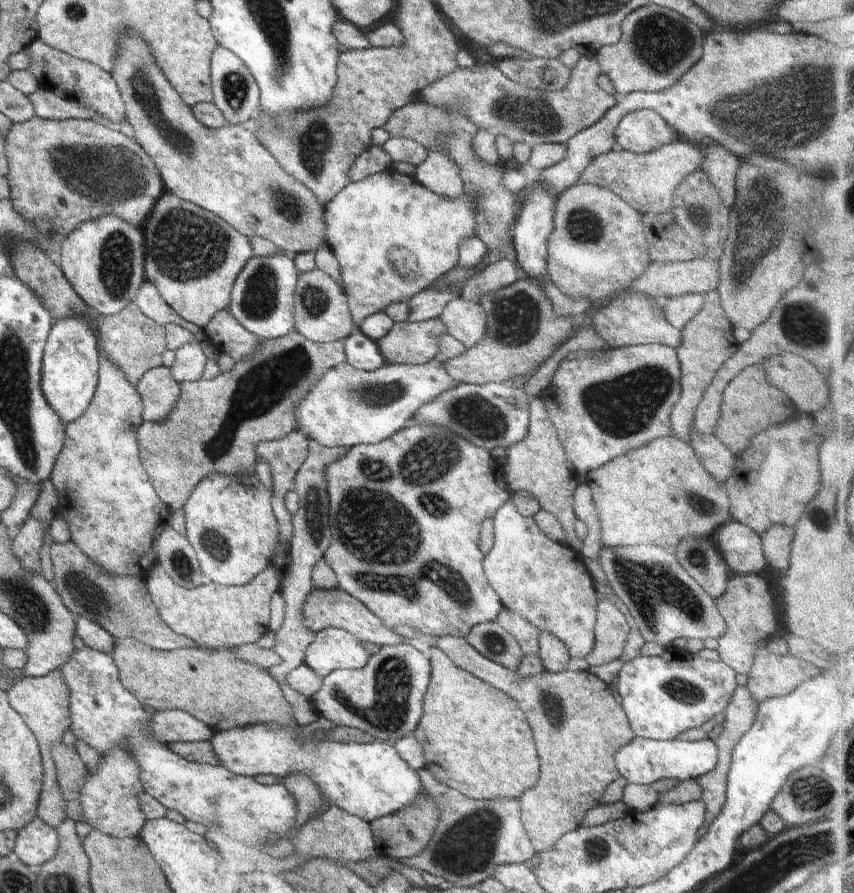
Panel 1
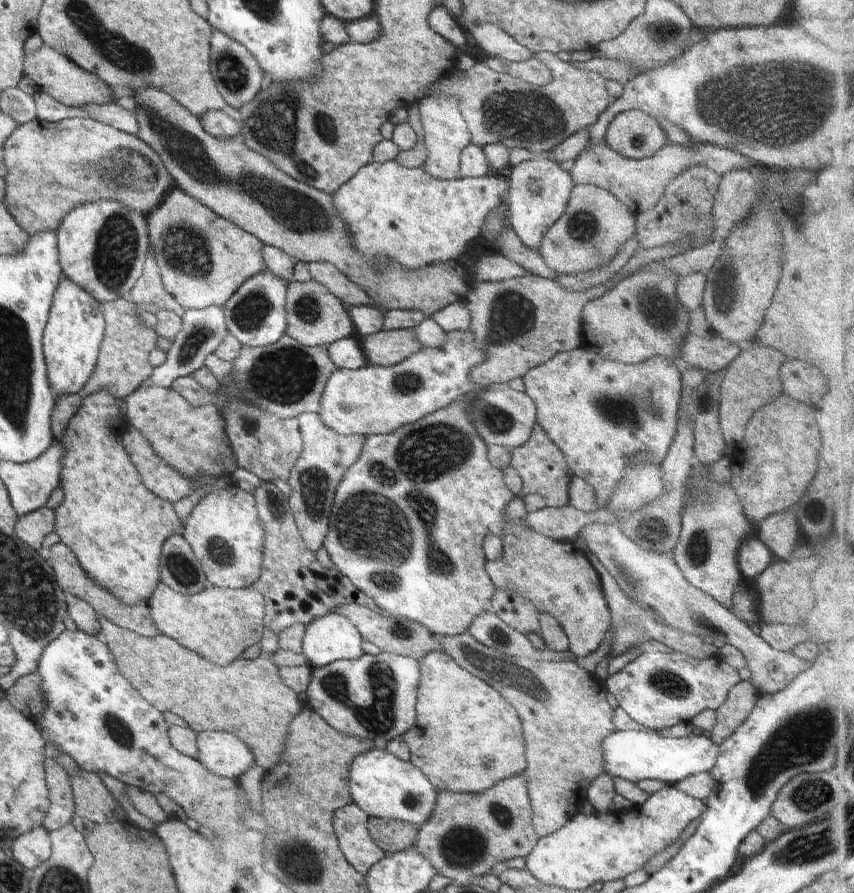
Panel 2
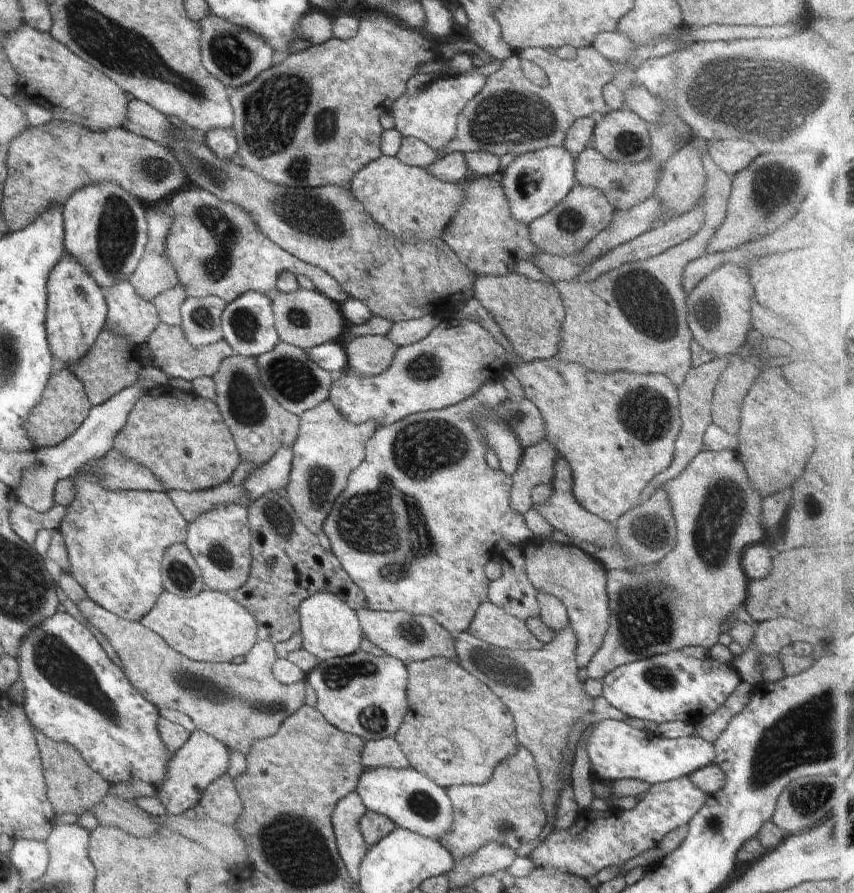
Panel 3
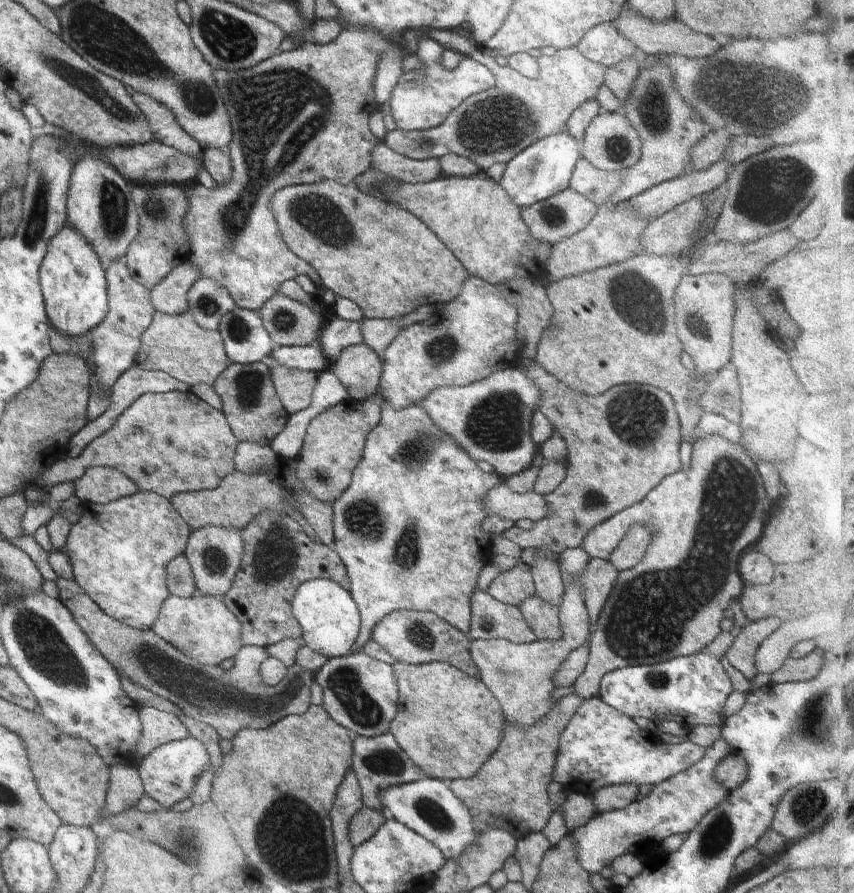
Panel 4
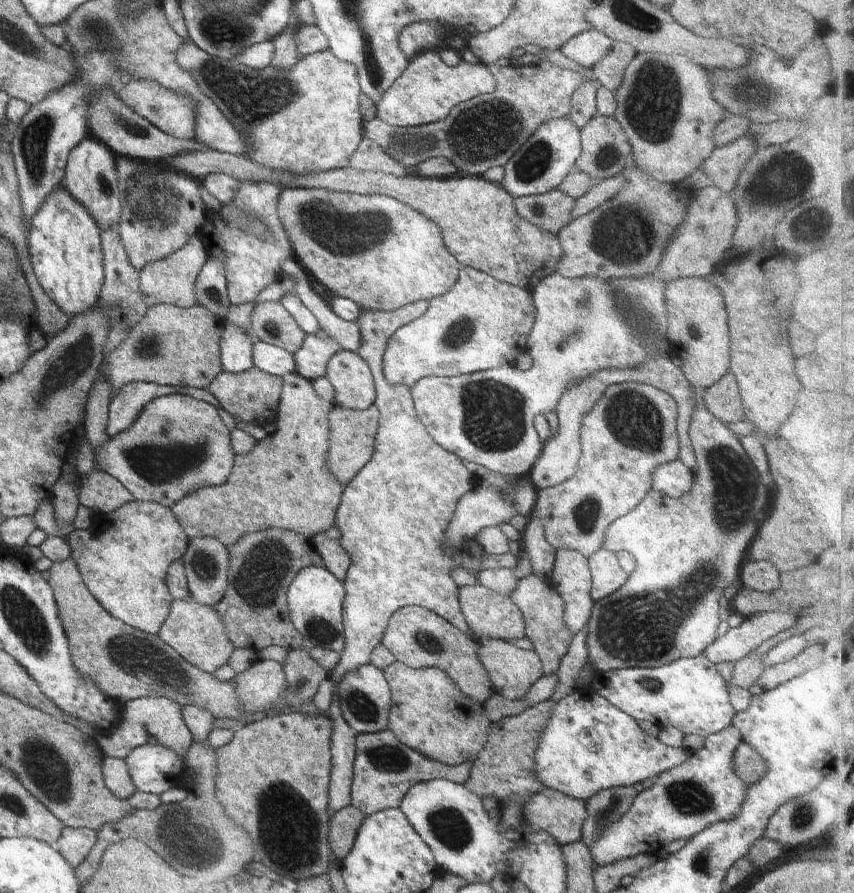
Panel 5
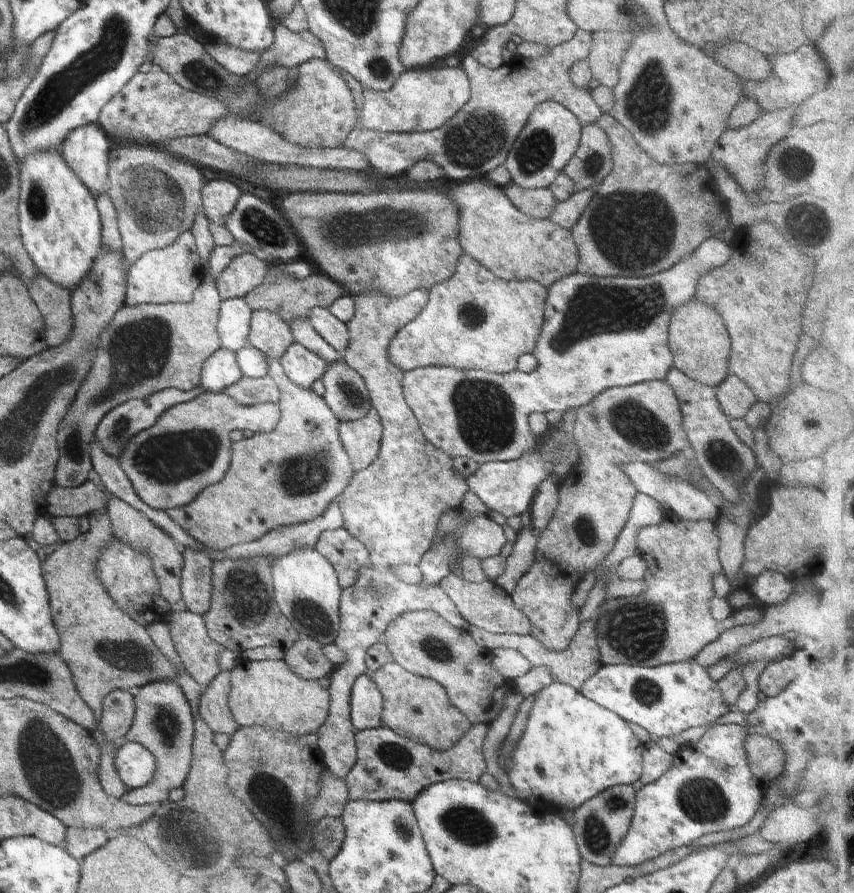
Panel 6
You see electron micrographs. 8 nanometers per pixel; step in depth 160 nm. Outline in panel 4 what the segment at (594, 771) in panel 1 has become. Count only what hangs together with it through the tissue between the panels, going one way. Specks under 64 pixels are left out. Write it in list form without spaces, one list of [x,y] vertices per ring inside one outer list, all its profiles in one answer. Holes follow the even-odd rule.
[[[580,547],[560,552],[560,572],[565,591],[559,606],[562,638],[536,640],[531,643],[514,644],[504,639],[471,639],[469,653],[479,670],[479,679],[490,689],[500,703],[503,715],[510,725],[531,727],[546,716],[557,704],[552,698],[556,690],[555,672],[566,662],[573,650],[582,646],[590,636],[590,622],[583,601],[579,576],[591,559]]]

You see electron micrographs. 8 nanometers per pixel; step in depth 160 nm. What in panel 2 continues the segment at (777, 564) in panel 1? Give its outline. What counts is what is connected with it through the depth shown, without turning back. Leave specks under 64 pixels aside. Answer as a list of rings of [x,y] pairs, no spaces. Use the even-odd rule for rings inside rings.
[[[793,509],[782,511],[770,516],[758,523],[759,539],[771,550],[774,558],[792,560],[792,548],[798,538],[796,513]]]

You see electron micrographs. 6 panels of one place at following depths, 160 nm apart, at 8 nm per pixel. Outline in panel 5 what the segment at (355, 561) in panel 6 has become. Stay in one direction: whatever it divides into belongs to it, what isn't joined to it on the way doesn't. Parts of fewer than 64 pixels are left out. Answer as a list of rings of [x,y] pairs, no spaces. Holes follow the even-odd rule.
[[[334,526],[326,532],[315,534],[310,538],[313,547],[324,561],[328,569],[338,580],[344,581],[347,578],[347,570],[351,560],[342,548],[340,531]]]

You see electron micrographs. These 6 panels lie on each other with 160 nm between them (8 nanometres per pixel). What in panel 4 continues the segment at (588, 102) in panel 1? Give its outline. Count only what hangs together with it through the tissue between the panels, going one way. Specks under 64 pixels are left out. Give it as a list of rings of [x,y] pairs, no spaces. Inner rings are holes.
[[[450,34],[444,48],[464,48],[465,56],[487,66],[494,75],[495,87],[469,96],[447,119],[426,131],[405,131],[398,128],[387,132],[382,142],[402,156],[426,160],[454,153],[473,160],[481,170],[496,163],[509,163],[537,140],[565,130],[570,115],[582,103],[596,99],[598,89],[605,84],[605,66],[586,58],[578,48],[558,50],[553,56],[538,59],[539,77],[529,79],[512,67],[500,66],[472,41]]]

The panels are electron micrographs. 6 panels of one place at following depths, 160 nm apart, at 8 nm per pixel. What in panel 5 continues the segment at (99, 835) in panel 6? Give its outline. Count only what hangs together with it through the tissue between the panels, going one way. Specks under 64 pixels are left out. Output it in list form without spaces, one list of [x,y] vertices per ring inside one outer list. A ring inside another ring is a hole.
[[[65,826],[60,833],[60,838],[56,841],[55,848],[60,856],[74,868],[84,862],[97,840],[95,830]]]

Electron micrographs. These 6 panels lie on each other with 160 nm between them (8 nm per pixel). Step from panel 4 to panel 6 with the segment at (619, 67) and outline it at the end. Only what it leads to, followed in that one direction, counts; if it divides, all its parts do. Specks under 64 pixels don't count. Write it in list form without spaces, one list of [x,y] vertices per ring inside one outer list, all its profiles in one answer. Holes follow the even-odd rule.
[[[598,31],[591,33],[591,37],[591,49],[586,58],[591,75],[601,85],[612,89],[618,84],[619,66],[635,36],[632,31],[630,33]]]

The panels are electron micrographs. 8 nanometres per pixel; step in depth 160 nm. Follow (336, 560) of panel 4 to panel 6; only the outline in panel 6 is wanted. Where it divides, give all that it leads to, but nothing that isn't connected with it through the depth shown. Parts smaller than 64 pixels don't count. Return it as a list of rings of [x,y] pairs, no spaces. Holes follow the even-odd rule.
[[[266,555],[249,559],[214,561],[211,607],[203,614],[208,636],[224,649],[241,653],[258,647],[290,648],[299,632],[282,614],[274,596],[271,565],[278,557]]]

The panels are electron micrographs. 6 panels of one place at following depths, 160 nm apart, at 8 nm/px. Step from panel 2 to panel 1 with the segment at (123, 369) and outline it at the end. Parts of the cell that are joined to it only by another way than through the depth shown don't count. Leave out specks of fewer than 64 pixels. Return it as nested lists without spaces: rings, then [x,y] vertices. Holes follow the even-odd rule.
[[[130,302],[123,310],[113,316],[95,314],[94,320],[97,336],[108,358],[124,372],[126,380],[136,387],[140,378],[156,367],[162,366],[162,352],[166,348],[166,332],[160,324],[147,318],[134,302]]]

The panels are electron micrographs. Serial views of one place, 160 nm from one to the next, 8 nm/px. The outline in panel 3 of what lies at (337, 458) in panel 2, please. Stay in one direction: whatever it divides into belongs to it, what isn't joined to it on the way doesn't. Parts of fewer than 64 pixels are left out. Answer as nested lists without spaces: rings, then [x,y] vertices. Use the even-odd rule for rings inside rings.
[[[328,400],[299,416],[299,435],[293,446],[287,499],[312,534],[317,536],[321,532],[336,497],[347,487],[349,474],[365,459],[366,441],[377,427],[374,421],[353,425]]]

